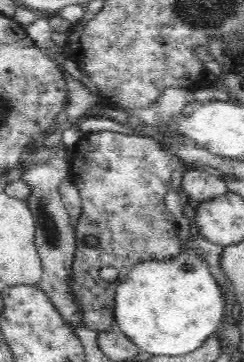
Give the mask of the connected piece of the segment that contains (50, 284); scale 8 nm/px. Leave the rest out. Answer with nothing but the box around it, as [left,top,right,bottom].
[21,158,84,327]

